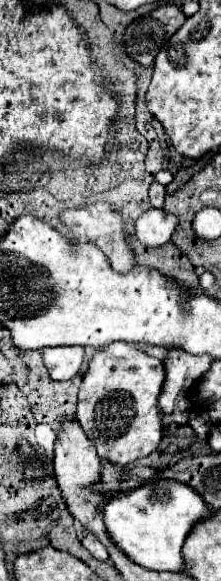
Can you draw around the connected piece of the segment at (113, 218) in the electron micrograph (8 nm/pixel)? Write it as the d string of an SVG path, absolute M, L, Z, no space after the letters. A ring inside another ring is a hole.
M93 203L89 207L85 207L85 209L63 211L61 213L61 223L71 229L71 235L67 233L69 241L73 241L73 243L93 243L93 245L101 247L105 251L105 255L109 257L109 261L111 261L111 265L113 265L115 271L127 273L135 265L133 251L129 249L129 245L125 241L121 215L119 215L119 211L113 211L109 207L109 203Z

